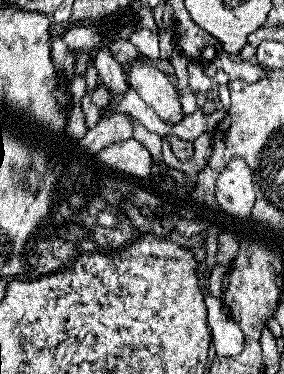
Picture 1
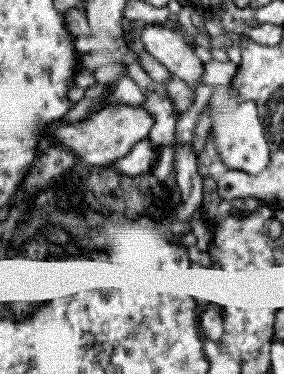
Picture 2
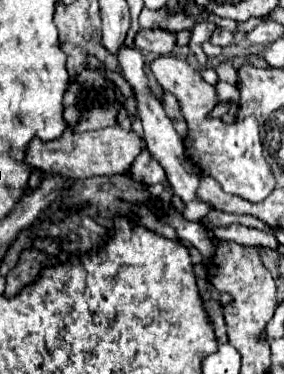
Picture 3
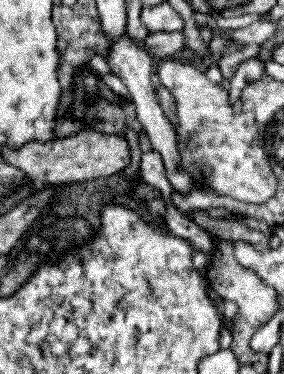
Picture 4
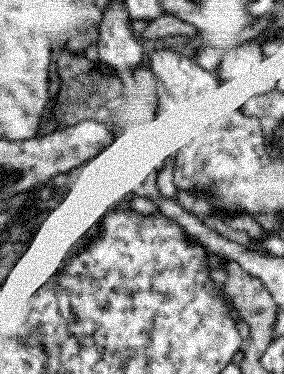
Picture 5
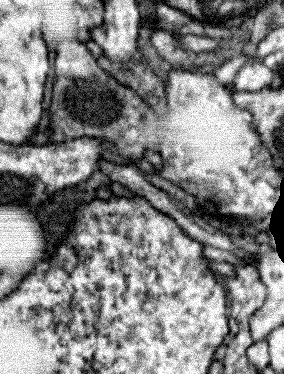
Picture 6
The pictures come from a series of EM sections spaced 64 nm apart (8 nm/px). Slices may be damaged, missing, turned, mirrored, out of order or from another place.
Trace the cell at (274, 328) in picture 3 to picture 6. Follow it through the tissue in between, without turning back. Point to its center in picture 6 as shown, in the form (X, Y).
(258, 353)

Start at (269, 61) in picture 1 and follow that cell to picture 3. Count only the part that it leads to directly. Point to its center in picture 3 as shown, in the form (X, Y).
(268, 33)

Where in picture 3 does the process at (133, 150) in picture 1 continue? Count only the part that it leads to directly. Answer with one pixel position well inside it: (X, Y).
(108, 152)

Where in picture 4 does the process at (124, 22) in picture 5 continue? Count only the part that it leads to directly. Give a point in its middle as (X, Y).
(132, 65)

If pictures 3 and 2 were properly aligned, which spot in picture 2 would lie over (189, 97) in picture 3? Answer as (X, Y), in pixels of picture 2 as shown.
(187, 73)

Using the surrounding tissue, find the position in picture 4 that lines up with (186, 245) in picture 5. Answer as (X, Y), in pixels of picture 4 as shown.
(175, 234)

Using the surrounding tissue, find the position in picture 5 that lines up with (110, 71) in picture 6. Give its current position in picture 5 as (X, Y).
(103, 64)

